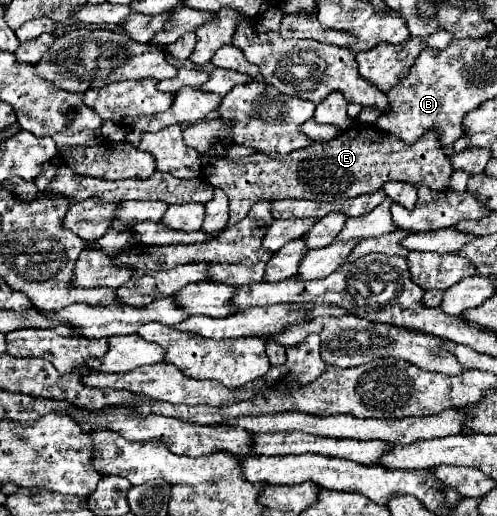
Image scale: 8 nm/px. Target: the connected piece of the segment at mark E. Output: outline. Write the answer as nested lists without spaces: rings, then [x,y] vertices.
[[[363,123],[341,131],[339,137],[327,143],[313,143],[283,157],[267,157],[263,153],[233,161],[223,157],[213,161],[213,167],[215,173],[209,175],[207,181],[213,187],[223,189],[229,199],[227,225],[239,223],[259,199],[317,199],[333,203],[373,193],[389,179],[441,191],[449,187],[453,173],[445,149],[439,147],[439,133],[425,133],[415,145],[407,145],[405,141],[399,141],[399,137],[379,131],[377,125]]]

